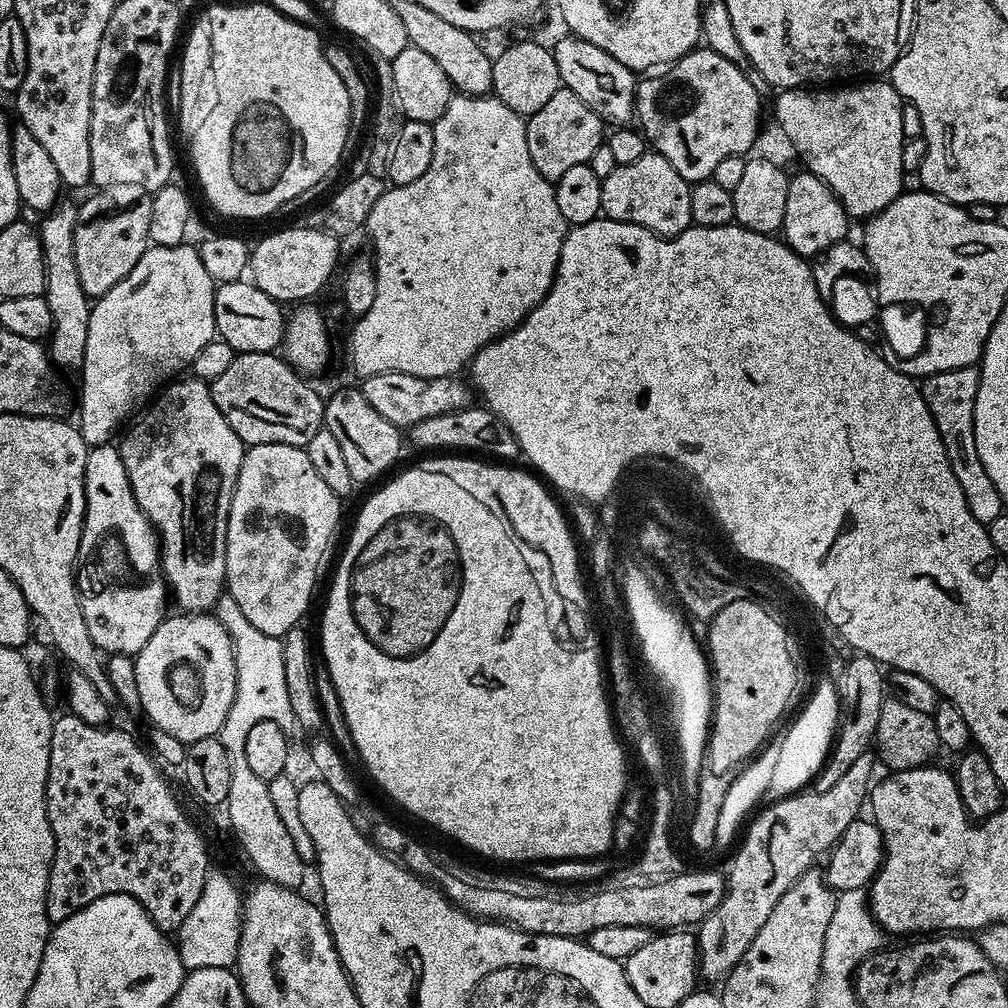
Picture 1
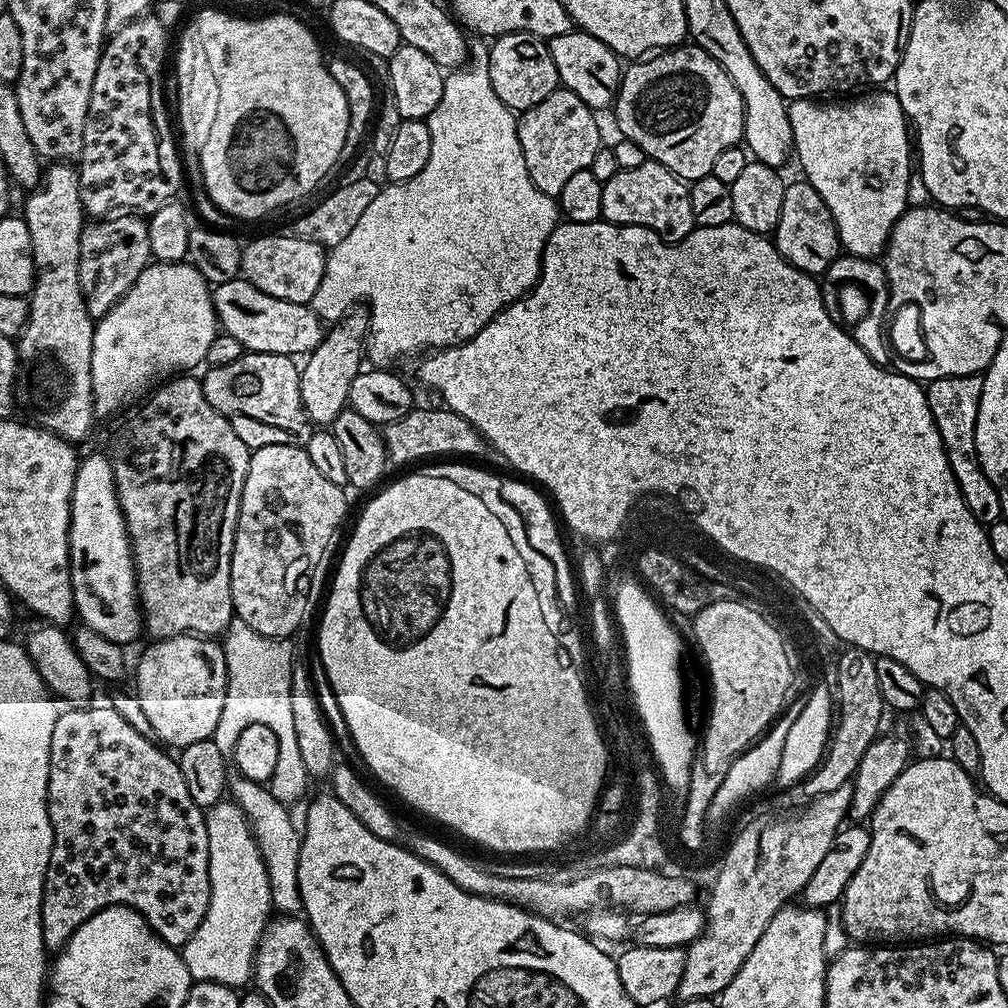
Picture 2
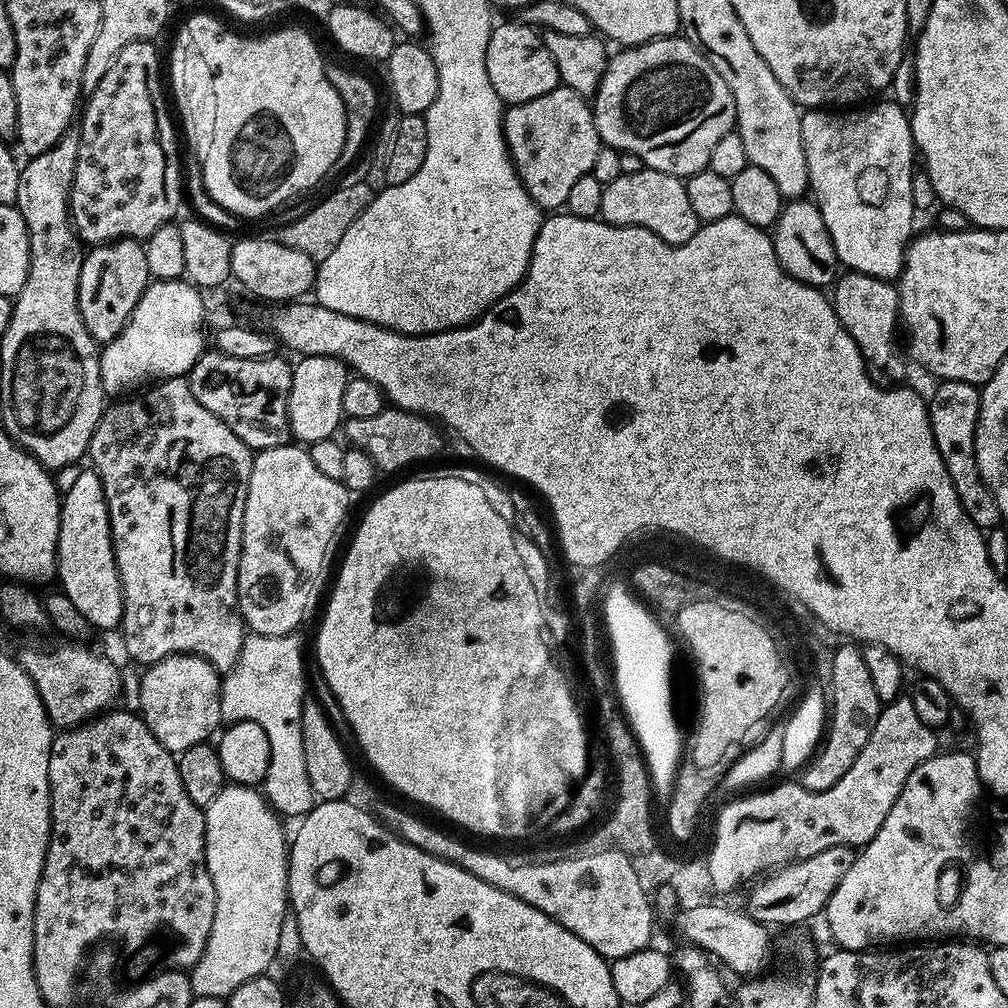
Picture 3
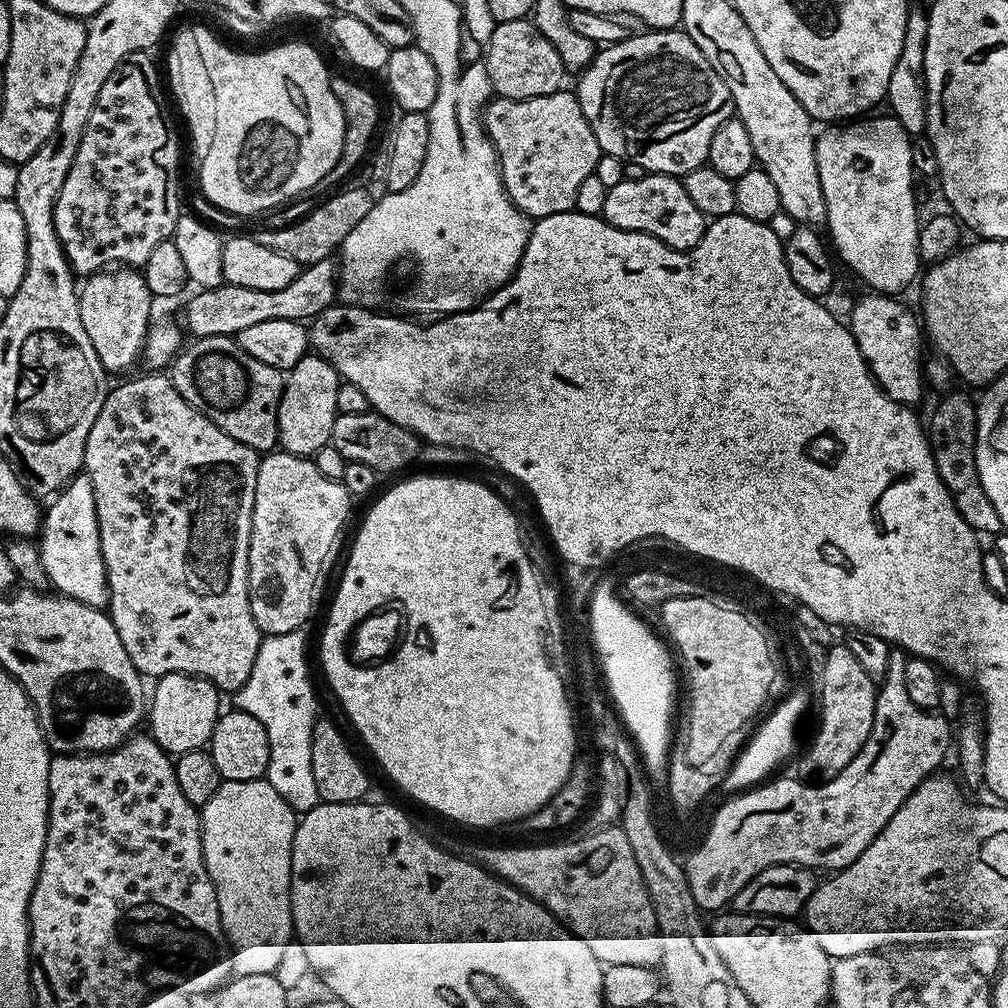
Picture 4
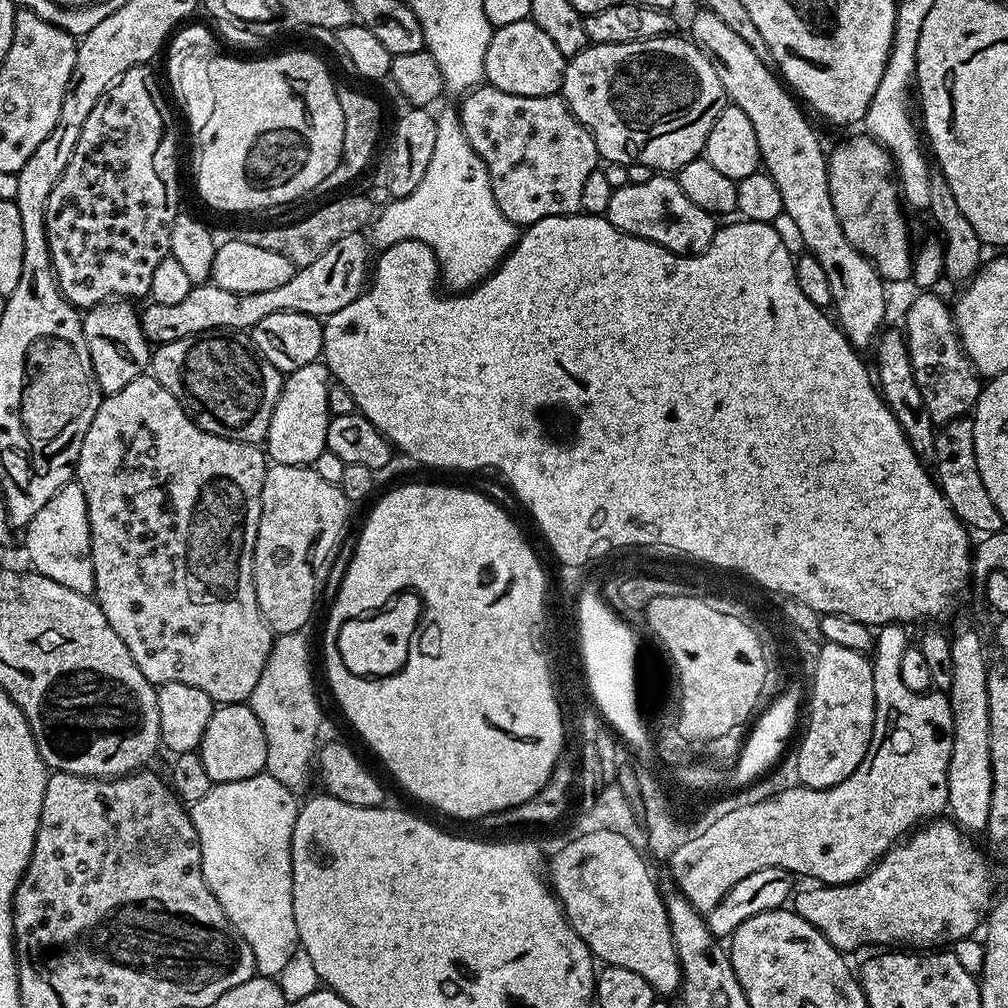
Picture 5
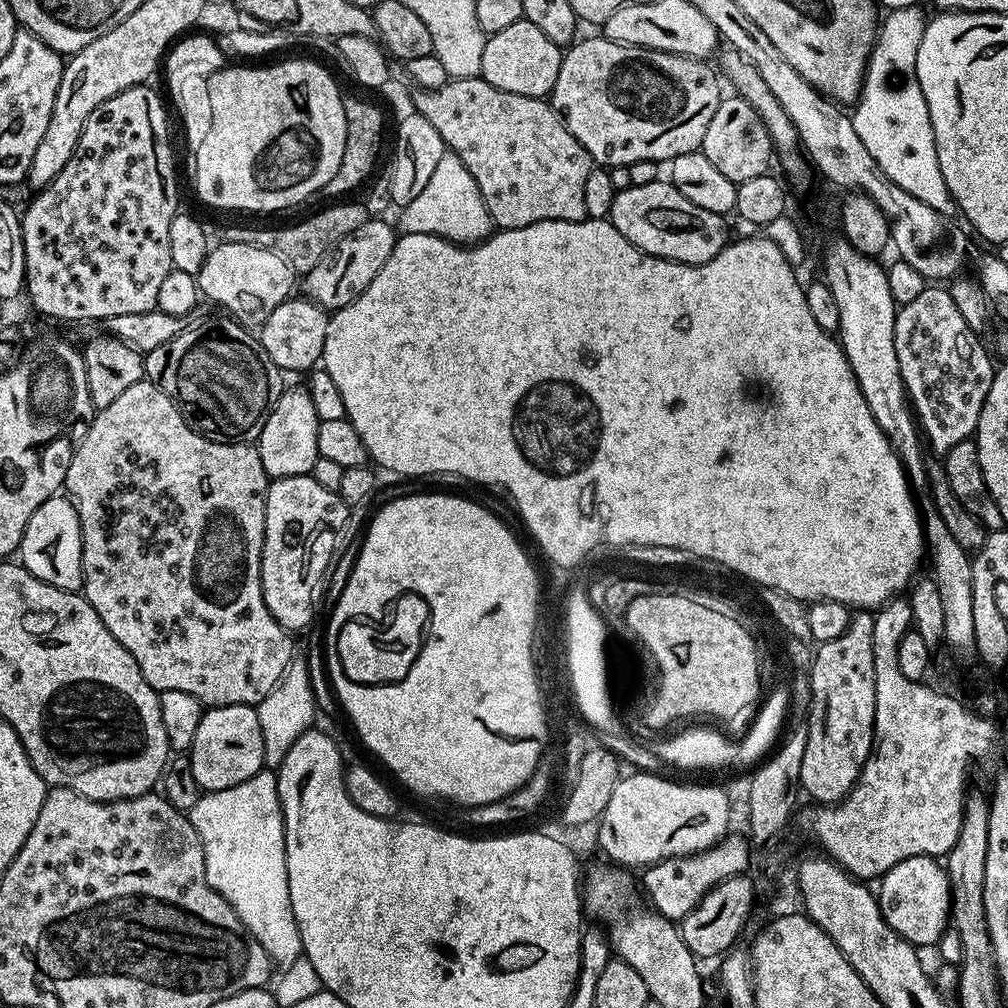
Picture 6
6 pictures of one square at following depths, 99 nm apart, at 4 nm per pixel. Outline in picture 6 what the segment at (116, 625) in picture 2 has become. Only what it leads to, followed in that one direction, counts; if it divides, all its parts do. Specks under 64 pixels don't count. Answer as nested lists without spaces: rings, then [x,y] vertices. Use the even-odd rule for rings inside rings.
[[[57,494],[46,498],[46,502],[42,502],[42,506],[30,514],[30,522],[26,522],[18,549],[18,560],[26,570],[30,570],[30,574],[34,574],[34,578],[50,586],[58,586],[63,592],[81,591],[84,583],[82,530],[78,510],[67,495]]]

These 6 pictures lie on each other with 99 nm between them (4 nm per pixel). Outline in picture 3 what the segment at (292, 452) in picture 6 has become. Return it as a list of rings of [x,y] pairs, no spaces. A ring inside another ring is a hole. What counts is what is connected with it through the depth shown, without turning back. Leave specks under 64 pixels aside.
[[[300,356],[297,361],[292,369],[288,399],[288,425],[292,428],[292,436],[304,446],[319,440],[331,440],[342,424],[342,394],[350,379],[350,369],[334,356]]]

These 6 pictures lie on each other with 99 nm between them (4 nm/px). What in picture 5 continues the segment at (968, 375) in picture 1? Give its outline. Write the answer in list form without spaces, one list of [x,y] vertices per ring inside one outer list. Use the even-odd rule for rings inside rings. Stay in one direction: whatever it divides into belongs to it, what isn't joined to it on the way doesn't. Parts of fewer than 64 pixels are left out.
[[[959,416],[949,424],[939,425],[934,442],[934,458],[934,479],[946,502],[954,510],[956,519],[973,533],[1005,531],[1002,514],[998,514],[998,506],[994,506],[986,486],[982,486],[982,474],[978,474],[978,458],[974,454],[974,426],[968,416]]]

